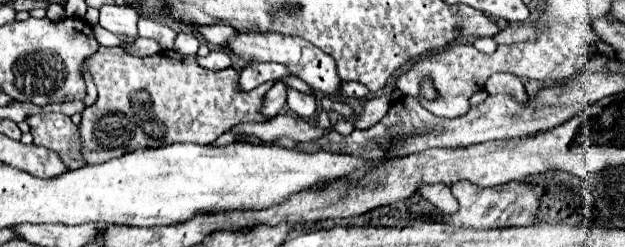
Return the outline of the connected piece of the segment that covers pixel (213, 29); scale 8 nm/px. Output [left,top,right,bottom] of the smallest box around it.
[190,24,234,46]

